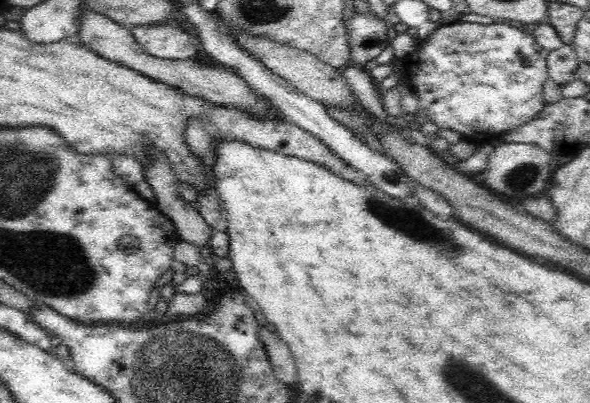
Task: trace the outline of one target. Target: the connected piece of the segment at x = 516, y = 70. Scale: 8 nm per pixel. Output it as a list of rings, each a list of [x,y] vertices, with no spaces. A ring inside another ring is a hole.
[[[457,20],[448,24],[437,26],[433,36],[427,40],[418,40],[419,52],[417,53],[417,72],[411,74],[411,80],[406,80],[406,83],[411,87],[411,90],[418,96],[420,114],[426,116],[428,120],[439,125],[439,128],[445,130],[456,130],[463,135],[463,139],[467,138],[489,138],[489,134],[500,134],[516,126],[521,126],[531,119],[535,118],[542,112],[547,104],[543,100],[543,84],[550,78],[546,65],[546,58],[549,52],[545,50],[532,34],[524,32],[524,27],[516,23],[497,23],[479,24]],[[523,58],[528,58],[529,62],[523,62]]]

